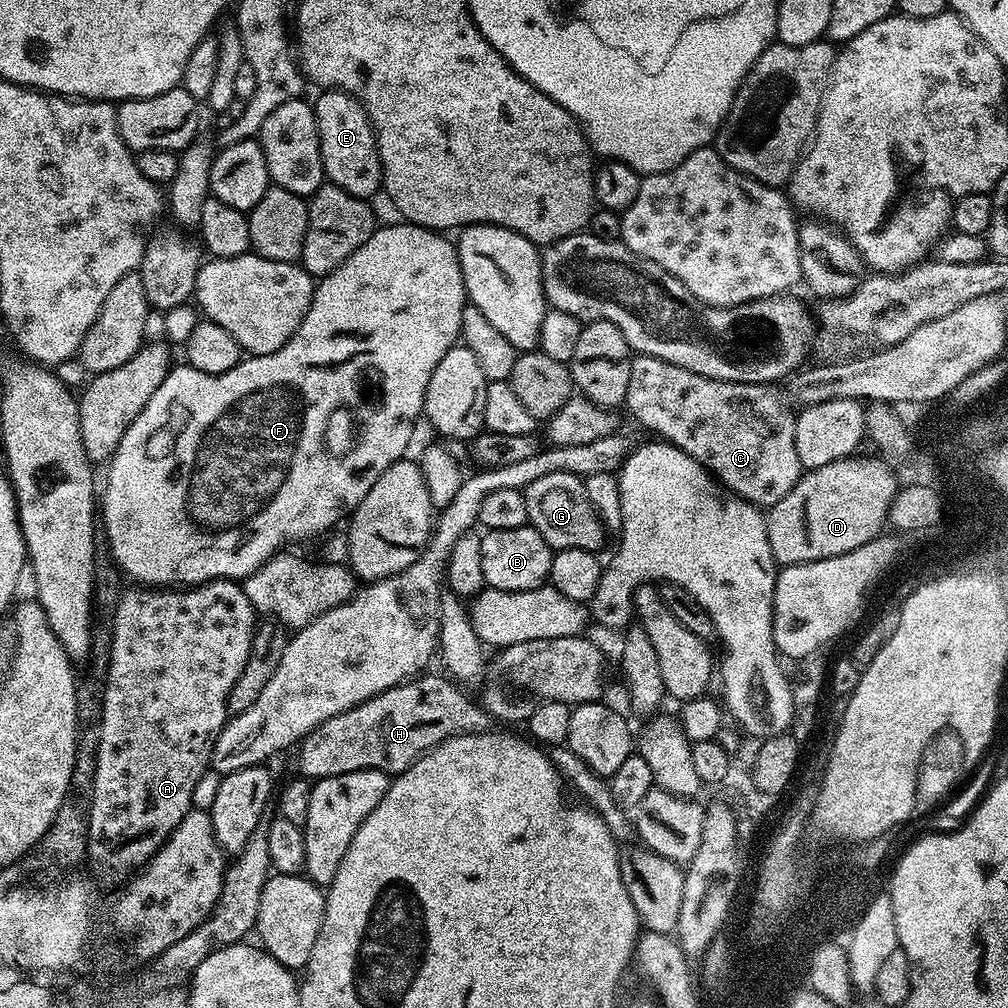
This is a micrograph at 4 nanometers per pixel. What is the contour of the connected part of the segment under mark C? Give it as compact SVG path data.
M636 354L632 357L630 386L626 390L624 404L629 414L646 431L656 435L653 437L690 454L690 458L707 468L732 495L749 500L761 510L767 510L786 498L802 475L798 450L794 446L796 416L791 412L793 409L785 393L776 388L779 387L775 383L747 384L706 378L682 366L674 366L662 358Z

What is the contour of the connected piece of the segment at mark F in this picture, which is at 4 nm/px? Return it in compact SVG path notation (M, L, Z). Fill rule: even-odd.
M399 223L377 227L372 236L366 238L366 242L362 242L362 246L358 246L358 250L347 256L330 275L319 277L312 289L306 318L302 318L286 346L274 350L274 354L248 356L226 374L195 372L187 362L177 363L166 374L166 382L154 390L150 402L142 414L134 418L132 428L126 430L122 442L118 442L118 450L106 464L108 485L104 488L104 496L102 492L102 528L108 533L107 549L114 557L117 569L127 579L129 576L132 582L147 582L152 588L170 589L175 589L181 582L243 581L247 573L258 570L270 556L283 549L284 540L302 540L308 532L320 532L324 524L336 524L340 516L347 517L356 507L357 500L364 497L364 492L378 482L382 470L394 466L396 460L405 459L404 444L412 440L412 420L422 416L428 374L438 362L442 362L446 350L457 347L460 340L466 293L455 243L431 228Z

